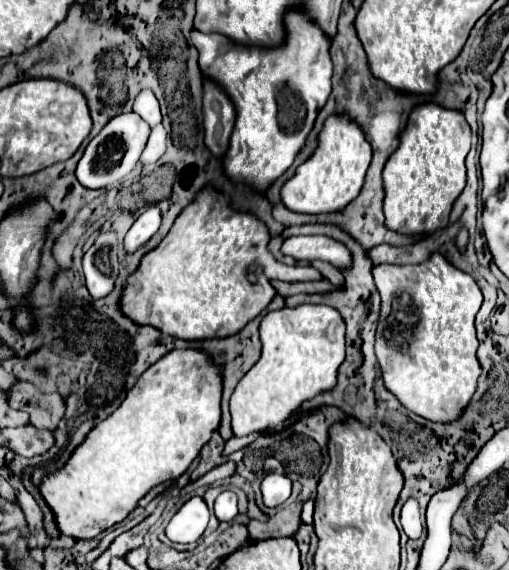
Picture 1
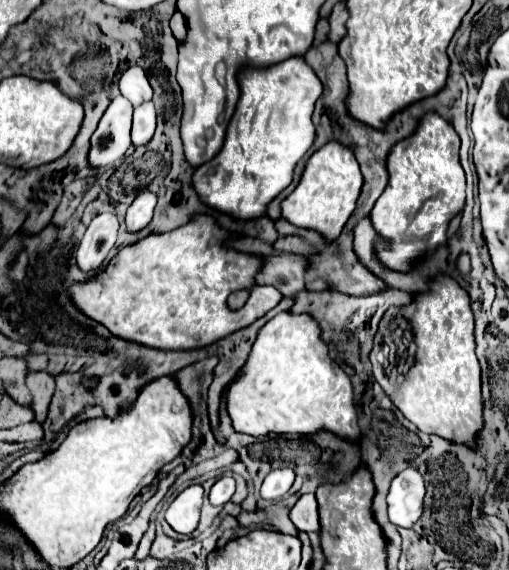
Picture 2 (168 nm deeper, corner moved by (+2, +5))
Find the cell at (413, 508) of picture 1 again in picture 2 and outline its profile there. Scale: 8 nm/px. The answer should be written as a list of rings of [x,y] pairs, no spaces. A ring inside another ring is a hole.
[[[408,466],[392,480],[386,496],[390,522],[402,528],[412,528],[414,522],[422,516],[422,498],[424,478],[416,468]]]

